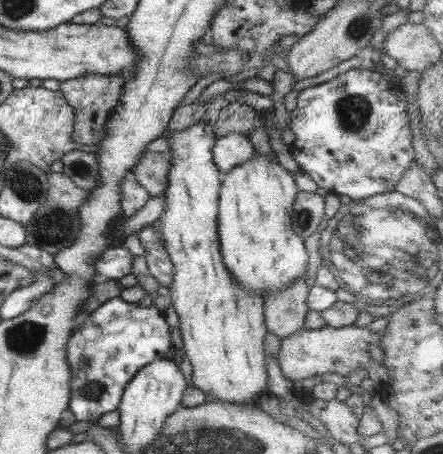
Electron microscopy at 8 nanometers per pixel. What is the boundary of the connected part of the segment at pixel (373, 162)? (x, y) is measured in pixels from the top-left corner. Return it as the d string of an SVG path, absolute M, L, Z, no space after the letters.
M351 69L349 72L337 76L337 78L333 78L333 80L329 80L329 82L317 84L317 86L311 86L300 91L300 94L297 96L297 108L291 111L290 127L295 133L295 141L290 145L290 152L297 161L297 164L299 164L302 173L307 174L319 188L323 188L334 195L345 194L345 196L349 196L353 201L356 201L375 196L376 194L392 192L395 186L401 181L403 174L410 169L412 162L416 160L412 143L413 131L409 127L410 118L407 114L407 106L406 93L400 86L391 83L389 79L381 75L378 71L372 69Z

